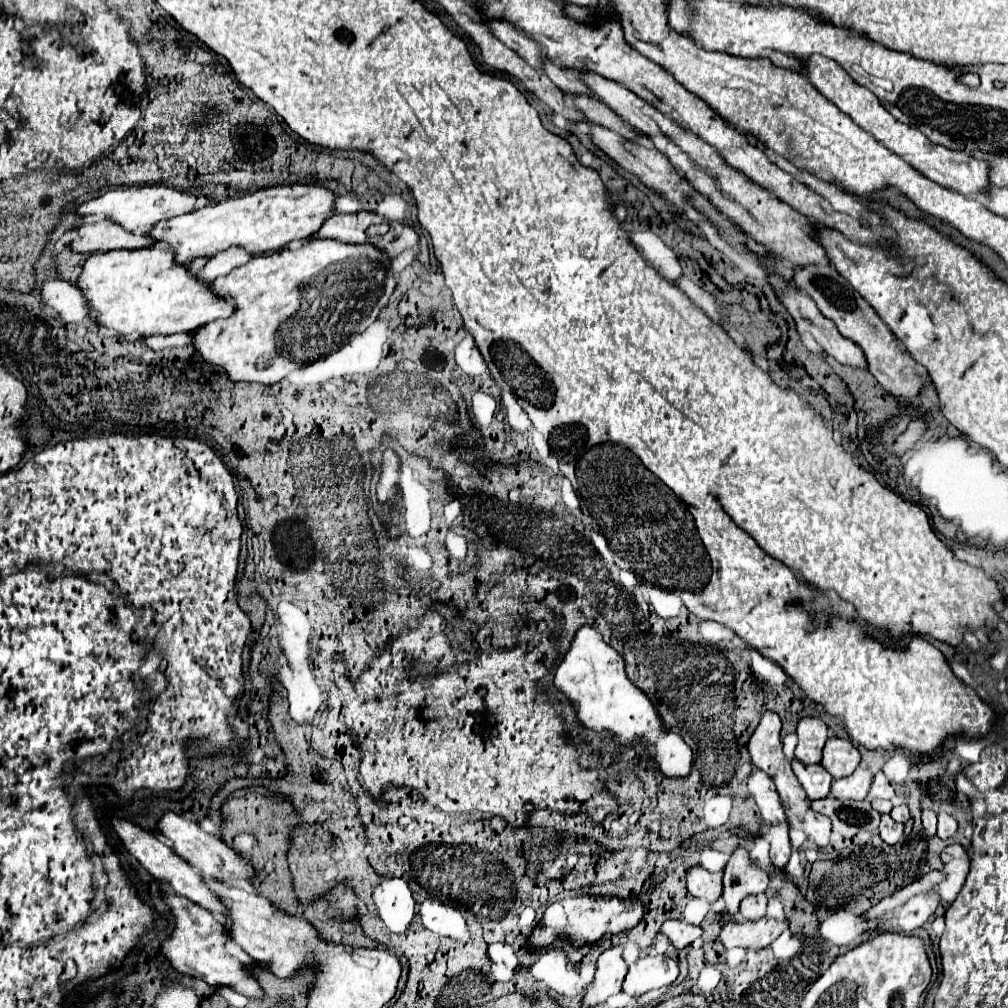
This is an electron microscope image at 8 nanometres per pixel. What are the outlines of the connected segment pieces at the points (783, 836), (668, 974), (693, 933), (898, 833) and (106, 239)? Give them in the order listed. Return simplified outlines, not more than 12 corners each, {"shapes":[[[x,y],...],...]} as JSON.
{"shapes":[[[760,824],[770,842],[774,868],[784,870],[790,860],[788,824]],[[644,956],[630,966],[622,990],[640,996],[672,984],[670,956]],[[664,922],[662,932],[678,950],[700,938],[700,928],[680,922]],[[882,814],[878,827],[886,844],[899,842],[904,824],[898,824],[890,814]],[[116,222],[78,226],[74,252],[152,246],[148,232],[128,232]]]}

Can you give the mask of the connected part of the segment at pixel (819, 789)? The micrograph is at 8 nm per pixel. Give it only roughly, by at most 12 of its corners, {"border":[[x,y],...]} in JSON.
{"border":[[792,760],[808,800],[828,798],[834,778],[822,764]]}

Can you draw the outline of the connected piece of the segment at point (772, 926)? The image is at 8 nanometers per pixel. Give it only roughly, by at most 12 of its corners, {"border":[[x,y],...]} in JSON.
{"border":[[760,918],[726,924],[722,944],[764,948],[786,928],[788,920]]}

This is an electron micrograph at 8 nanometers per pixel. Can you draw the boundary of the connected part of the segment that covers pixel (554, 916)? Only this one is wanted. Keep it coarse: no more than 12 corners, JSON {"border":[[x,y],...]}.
{"border":[[578,894],[548,906],[534,948],[566,934],[580,948],[634,928],[636,896]]}

